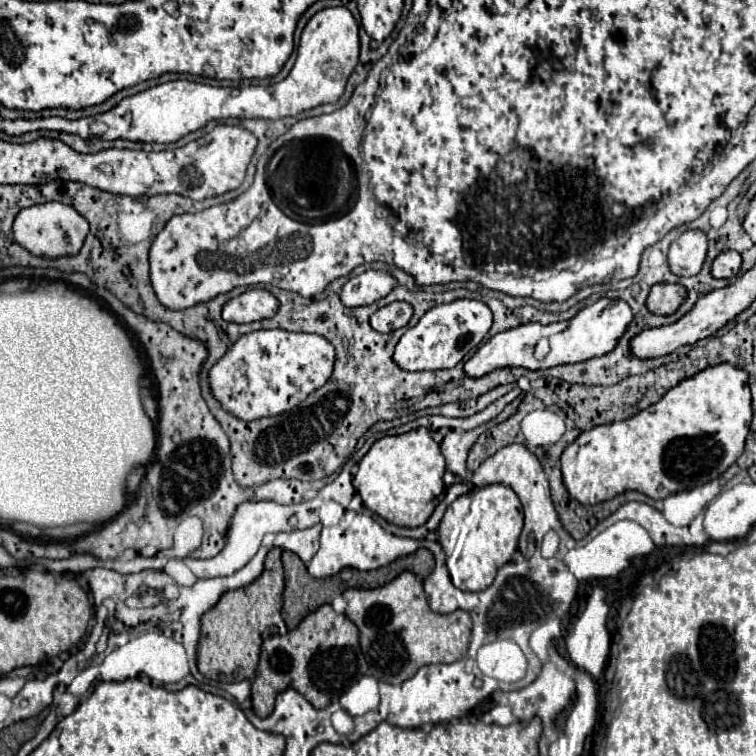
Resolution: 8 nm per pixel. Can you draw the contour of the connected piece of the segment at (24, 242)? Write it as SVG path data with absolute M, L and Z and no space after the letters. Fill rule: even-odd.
M47 201L41 205L31 205L27 209L21 209L13 223L15 241L33 255L43 255L43 257L75 255L81 249L87 233L89 233L87 219L81 213L77 213L73 205L65 205L59 201Z

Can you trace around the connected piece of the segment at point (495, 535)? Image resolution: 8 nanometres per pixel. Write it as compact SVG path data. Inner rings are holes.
M485 485L455 499L447 507L437 529L453 585L461 591L487 589L493 583L497 569L515 553L521 529L523 509L519 497L507 485Z

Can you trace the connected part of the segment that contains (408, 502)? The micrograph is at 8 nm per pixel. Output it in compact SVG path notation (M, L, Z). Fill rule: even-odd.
M419 427L403 435L387 435L377 439L359 463L353 487L361 495L365 507L389 523L399 527L419 527L431 517L443 499L443 473L445 457L439 445L431 439L425 427Z

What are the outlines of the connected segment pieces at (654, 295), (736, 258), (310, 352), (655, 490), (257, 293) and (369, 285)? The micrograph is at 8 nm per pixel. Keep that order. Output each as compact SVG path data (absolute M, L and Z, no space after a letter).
M657 283L647 297L647 309L653 315L671 315L685 299L685 287L673 283Z
M725 251L719 253L711 265L711 275L715 279L729 279L739 273L741 267L741 255L737 251Z
M271 329L271 331L253 331L243 335L231 349L225 353L209 371L209 383L215 399L223 405L223 409L243 421L255 421L261 417L273 417L279 413L285 413L299 403L307 399L309 393L323 387L331 373L335 363L335 349L331 341L327 341L321 335L311 333L289 333L283 329Z
M719 363L679 381L655 405L629 421L583 431L561 455L563 483L583 505L607 501L623 491L641 491L651 499L693 489L719 479L743 453L751 425L749 375Z
M251 289L233 299L223 307L223 319L231 323L253 323L269 319L277 313L279 301L265 289Z
M365 271L357 277L351 277L341 289L341 301L347 307L361 307L379 301L381 297L389 295L397 279L385 271Z

